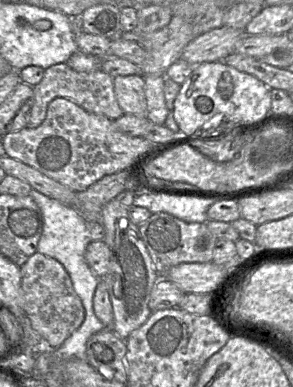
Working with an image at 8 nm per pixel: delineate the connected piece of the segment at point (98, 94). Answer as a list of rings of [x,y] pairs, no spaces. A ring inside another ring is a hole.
[[[66,63],[52,65],[44,70],[41,81],[33,86],[33,93],[33,105],[26,126],[30,129],[38,127],[44,121],[48,105],[55,98],[67,98],[87,112],[103,115],[112,121],[124,114],[115,97],[113,77],[102,70],[78,72]]]

